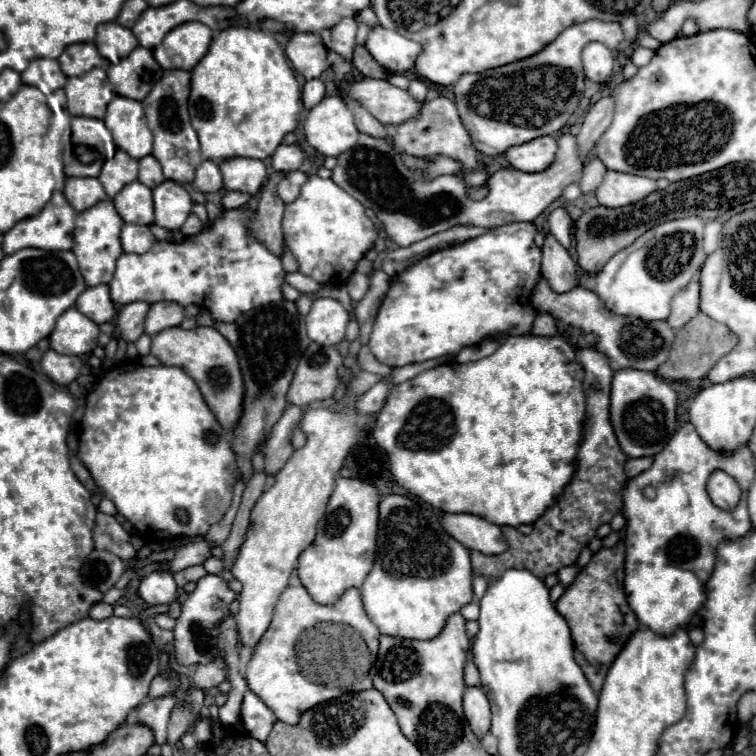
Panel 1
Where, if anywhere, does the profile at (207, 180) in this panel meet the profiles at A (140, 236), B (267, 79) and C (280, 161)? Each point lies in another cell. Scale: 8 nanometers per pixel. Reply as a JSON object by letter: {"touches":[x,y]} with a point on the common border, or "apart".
{"A":"apart","B":{"touches":[210,159]},"C":"apart"}

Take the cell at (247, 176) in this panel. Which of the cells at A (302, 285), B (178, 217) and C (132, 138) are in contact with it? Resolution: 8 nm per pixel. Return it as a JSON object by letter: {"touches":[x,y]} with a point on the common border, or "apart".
{"A":"apart","B":"apart","C":"apart"}

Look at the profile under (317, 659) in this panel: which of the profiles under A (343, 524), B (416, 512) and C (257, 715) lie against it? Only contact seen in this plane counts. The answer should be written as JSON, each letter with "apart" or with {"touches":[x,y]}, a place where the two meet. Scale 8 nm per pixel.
{"A":{"touches":[327,604]},"B":{"touches":[367,614]},"C":{"touches":[264,703]}}

